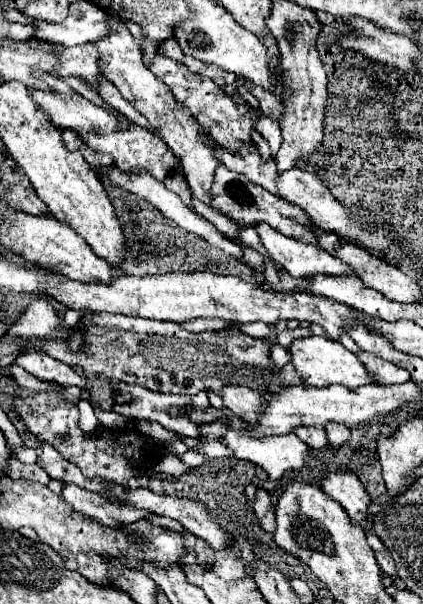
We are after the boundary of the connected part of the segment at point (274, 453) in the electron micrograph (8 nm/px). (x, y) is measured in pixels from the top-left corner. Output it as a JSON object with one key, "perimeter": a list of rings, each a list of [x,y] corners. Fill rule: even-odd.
{"perimeter":[[[229,430],[223,442],[233,450],[237,458],[261,466],[267,472],[269,480],[279,480],[287,470],[301,468],[311,454],[307,444],[301,442],[295,434],[255,440],[235,430]]]}

